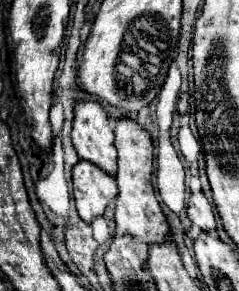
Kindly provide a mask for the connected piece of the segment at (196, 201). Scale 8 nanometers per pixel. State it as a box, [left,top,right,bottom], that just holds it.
[188,194,216,232]

